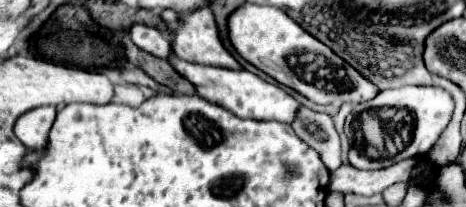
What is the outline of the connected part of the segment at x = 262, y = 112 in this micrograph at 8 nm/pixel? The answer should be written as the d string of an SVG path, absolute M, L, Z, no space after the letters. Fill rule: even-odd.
M172 56L170 62L176 72L180 72L184 78L188 78L194 84L196 92L202 98L216 102L220 106L226 106L234 116L252 118L252 120L276 120L276 122L284 122L284 124L292 124L296 120L300 102L294 100L284 88L270 84L248 70L208 68L208 66L200 66L200 64L188 64L184 60L178 60L176 56Z

